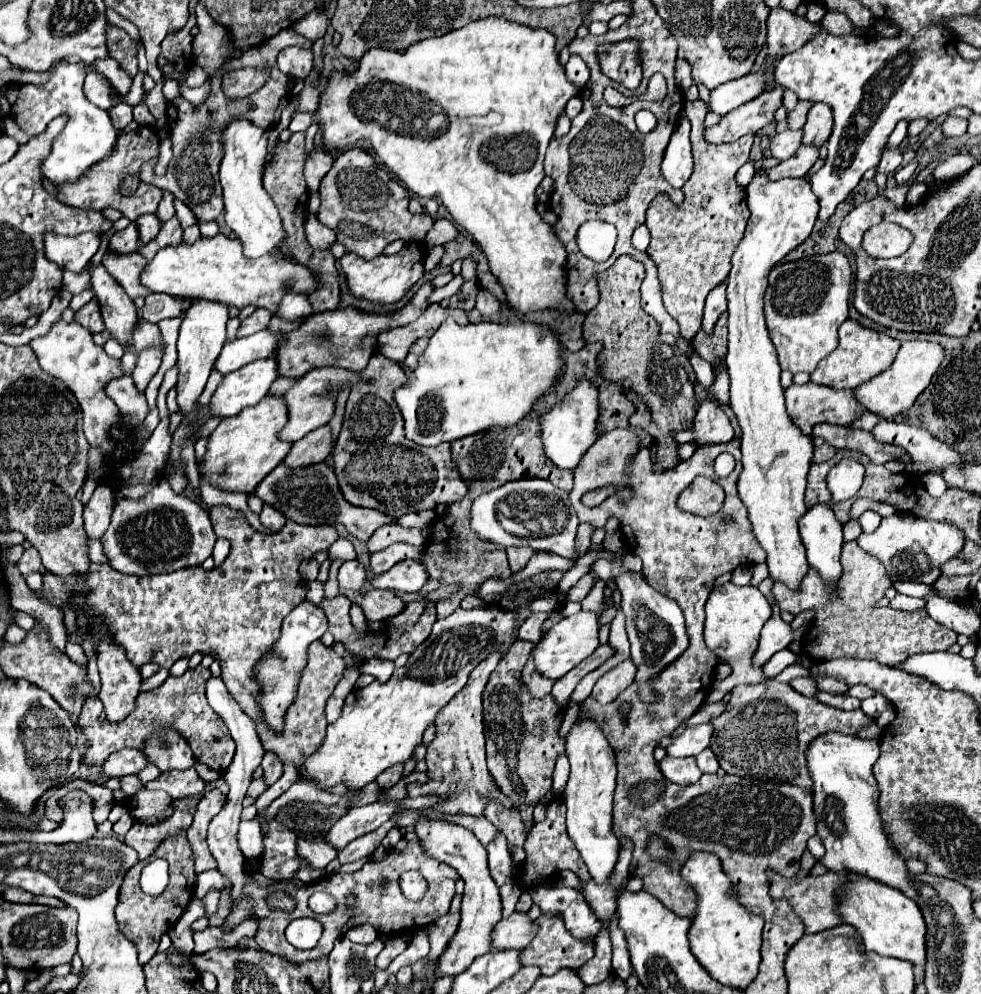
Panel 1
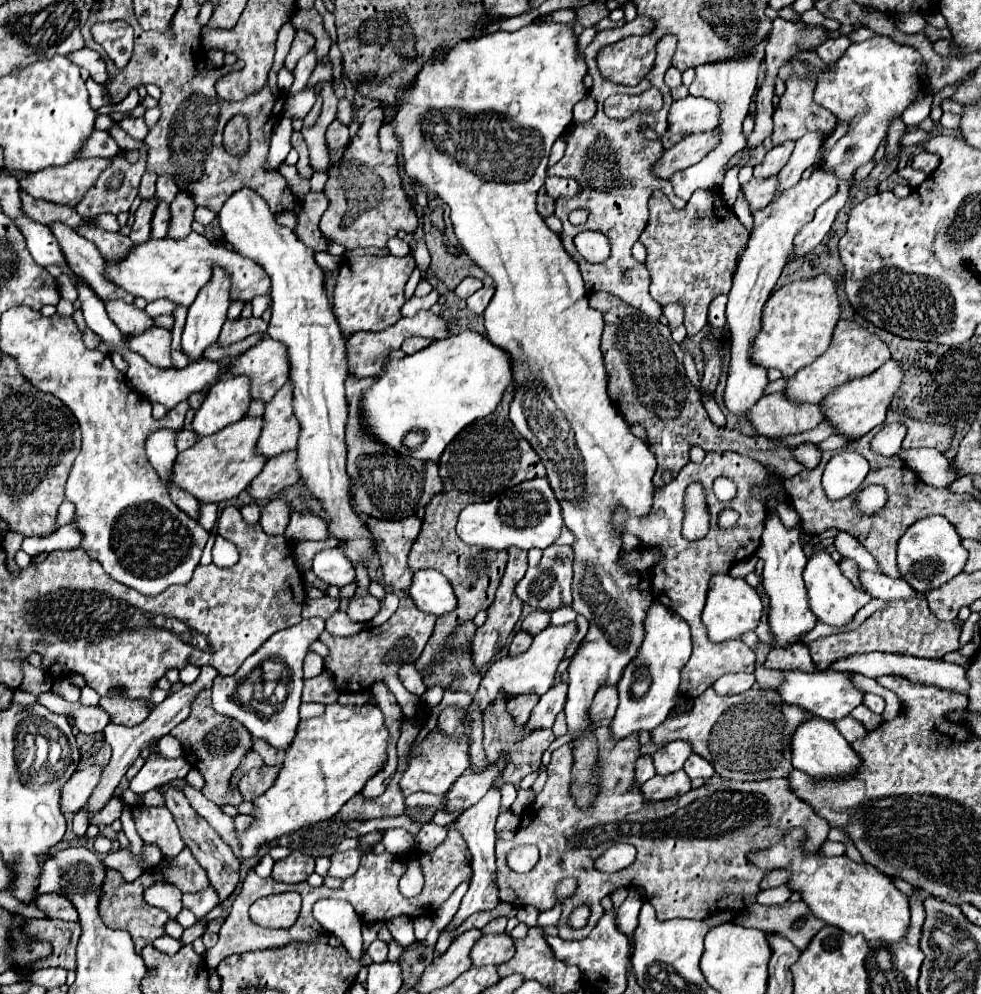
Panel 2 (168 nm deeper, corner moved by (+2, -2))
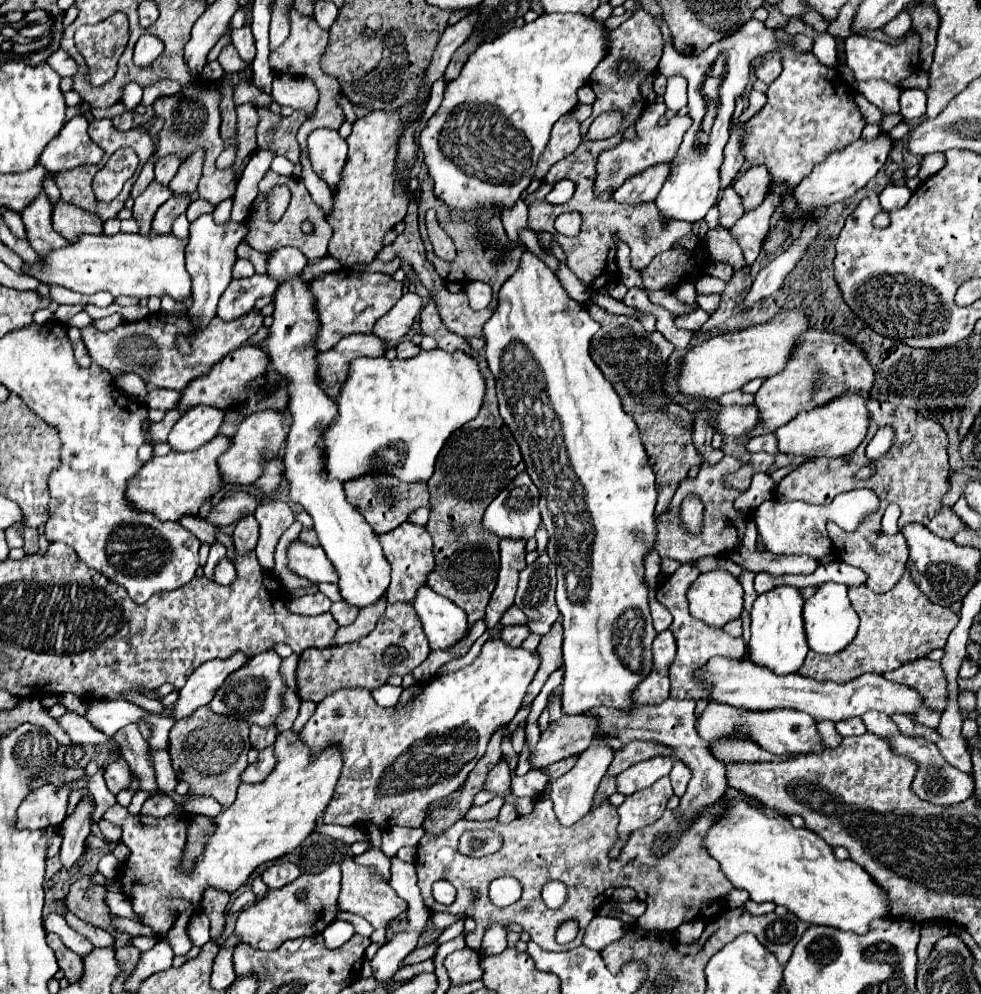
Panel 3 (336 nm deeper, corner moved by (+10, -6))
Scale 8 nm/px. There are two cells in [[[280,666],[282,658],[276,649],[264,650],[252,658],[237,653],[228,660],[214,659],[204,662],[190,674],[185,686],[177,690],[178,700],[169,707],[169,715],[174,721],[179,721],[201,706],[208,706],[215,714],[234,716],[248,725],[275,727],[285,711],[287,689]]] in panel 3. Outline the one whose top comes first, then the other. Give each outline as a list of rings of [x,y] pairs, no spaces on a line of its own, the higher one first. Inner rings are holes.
[[[276,649],[264,650],[252,656],[246,664],[227,676],[220,688],[217,688],[208,707],[215,714],[234,716],[236,719],[244,720],[248,725],[262,728],[275,727],[285,711],[287,689],[284,676],[280,673],[280,666],[282,666],[282,658]]]
[[[243,653],[234,654],[228,660],[214,659],[196,668],[185,686],[178,691],[178,700],[169,707],[170,717],[179,721],[193,714],[201,706],[208,706],[227,676],[241,668],[249,660]]]

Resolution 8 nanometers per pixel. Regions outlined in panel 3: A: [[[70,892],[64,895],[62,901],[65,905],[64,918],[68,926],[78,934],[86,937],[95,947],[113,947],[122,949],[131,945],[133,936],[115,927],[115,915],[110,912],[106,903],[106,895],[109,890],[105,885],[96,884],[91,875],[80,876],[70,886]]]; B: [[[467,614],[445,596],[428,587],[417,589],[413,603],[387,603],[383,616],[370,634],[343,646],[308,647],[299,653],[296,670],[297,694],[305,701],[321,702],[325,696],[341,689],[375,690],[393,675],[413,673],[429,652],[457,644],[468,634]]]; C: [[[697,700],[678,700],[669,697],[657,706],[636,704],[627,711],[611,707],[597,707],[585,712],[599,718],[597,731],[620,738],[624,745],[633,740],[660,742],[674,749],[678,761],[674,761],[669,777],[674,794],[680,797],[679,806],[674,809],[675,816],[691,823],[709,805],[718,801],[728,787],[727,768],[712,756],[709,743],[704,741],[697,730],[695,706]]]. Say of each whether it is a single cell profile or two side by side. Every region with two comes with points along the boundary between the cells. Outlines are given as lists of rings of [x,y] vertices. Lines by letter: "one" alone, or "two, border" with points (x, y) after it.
A: two, border (65, 907), (81, 919), (105, 930), (112, 937), (113, 946)
B: two, border (413, 603), (412, 607), (416, 618), (427, 637), (431, 650)
C: two, border (679, 760), (692, 773), (686, 789), (680, 797)

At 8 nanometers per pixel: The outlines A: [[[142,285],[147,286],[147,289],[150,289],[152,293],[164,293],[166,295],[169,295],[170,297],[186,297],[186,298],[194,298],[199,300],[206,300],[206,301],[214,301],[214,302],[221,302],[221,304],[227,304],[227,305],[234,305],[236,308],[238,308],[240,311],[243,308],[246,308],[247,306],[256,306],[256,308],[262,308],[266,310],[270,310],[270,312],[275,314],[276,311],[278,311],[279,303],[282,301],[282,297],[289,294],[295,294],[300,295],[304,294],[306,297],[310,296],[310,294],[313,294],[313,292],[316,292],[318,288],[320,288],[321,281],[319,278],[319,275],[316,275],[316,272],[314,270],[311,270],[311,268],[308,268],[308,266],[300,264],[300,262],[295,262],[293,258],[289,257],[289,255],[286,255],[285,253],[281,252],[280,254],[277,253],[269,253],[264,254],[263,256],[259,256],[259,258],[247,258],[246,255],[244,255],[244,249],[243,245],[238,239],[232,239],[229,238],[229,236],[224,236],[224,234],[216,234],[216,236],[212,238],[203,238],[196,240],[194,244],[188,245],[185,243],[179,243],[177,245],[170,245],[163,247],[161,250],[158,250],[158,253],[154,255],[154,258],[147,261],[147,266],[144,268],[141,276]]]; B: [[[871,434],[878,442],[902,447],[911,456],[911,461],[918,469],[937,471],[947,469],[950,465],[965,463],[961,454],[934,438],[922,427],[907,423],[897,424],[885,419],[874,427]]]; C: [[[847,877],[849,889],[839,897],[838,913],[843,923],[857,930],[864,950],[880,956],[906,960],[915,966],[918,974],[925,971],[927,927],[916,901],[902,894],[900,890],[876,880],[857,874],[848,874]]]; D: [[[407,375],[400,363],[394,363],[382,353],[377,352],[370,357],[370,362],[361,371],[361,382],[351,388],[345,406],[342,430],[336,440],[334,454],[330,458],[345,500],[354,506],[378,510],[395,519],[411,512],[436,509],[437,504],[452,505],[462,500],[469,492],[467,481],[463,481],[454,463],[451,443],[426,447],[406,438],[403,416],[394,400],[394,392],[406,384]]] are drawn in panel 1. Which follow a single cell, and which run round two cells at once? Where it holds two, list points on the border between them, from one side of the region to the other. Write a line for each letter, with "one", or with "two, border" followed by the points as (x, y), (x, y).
A: one
B: one
C: one
D: one

